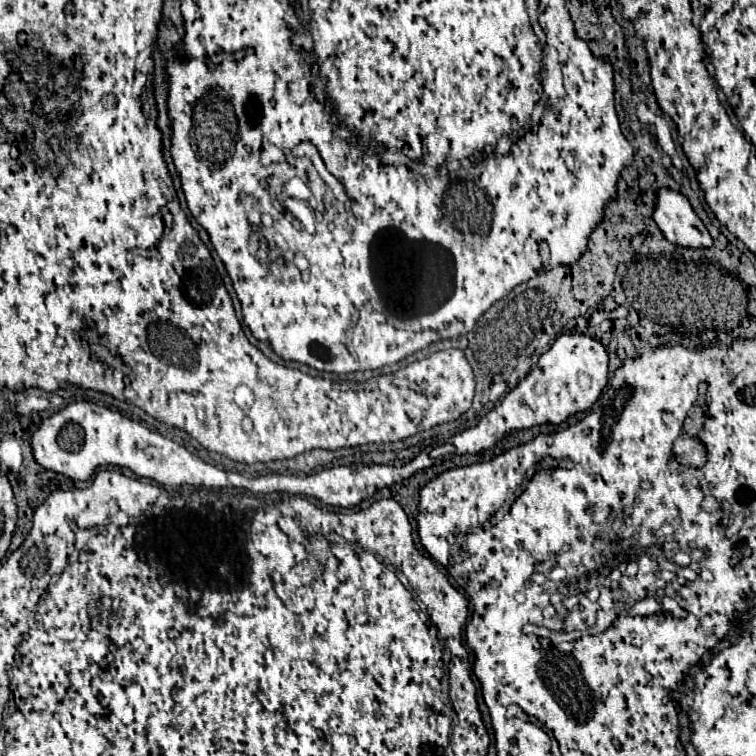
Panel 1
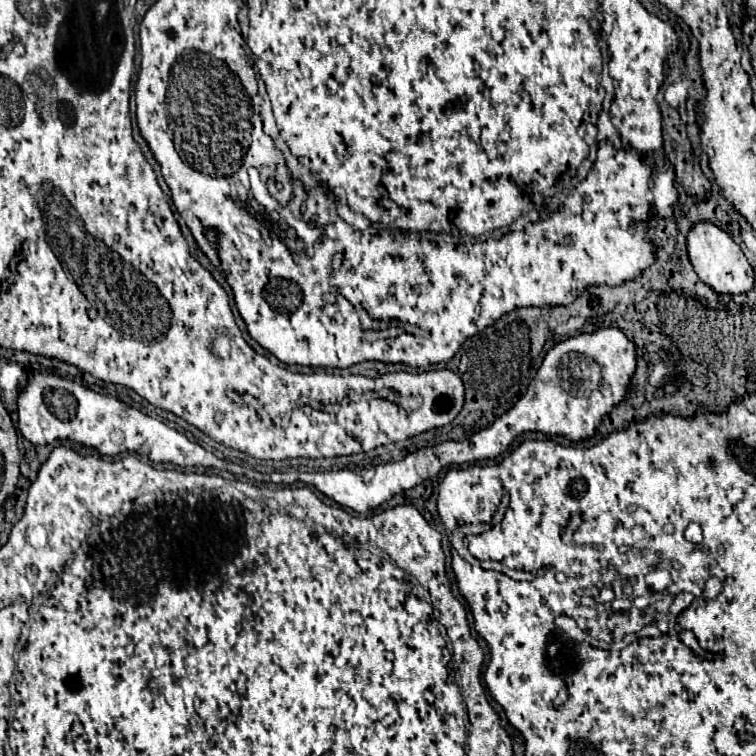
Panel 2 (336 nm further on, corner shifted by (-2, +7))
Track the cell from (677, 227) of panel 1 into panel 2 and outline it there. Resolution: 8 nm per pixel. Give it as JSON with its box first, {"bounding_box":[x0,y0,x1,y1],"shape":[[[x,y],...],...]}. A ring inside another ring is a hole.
{"bounding_box":[687,222,755,294],"shape":[[[711,222],[695,224],[687,238],[687,252],[697,276],[717,294],[745,294],[753,290],[755,274],[743,250],[739,248],[739,244],[733,242],[733,238],[727,232],[723,232],[715,224]]]}

